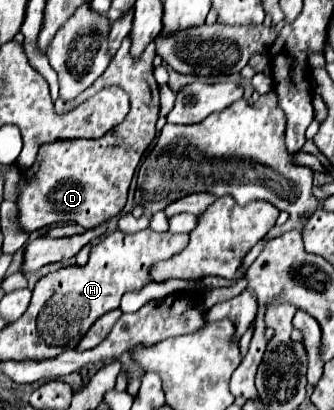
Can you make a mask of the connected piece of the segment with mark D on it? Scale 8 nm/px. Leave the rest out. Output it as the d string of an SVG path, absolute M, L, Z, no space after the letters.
M126 37L106 71L92 83L118 85L130 95L130 113L126 121L114 127L102 139L68 139L44 143L38 151L36 163L20 173L18 209L24 231L38 231L52 223L70 221L90 229L112 219L124 209L132 175L156 135L160 103L158 83L152 75L154 55L154 43L150 43L138 59L130 57L130 37Z

